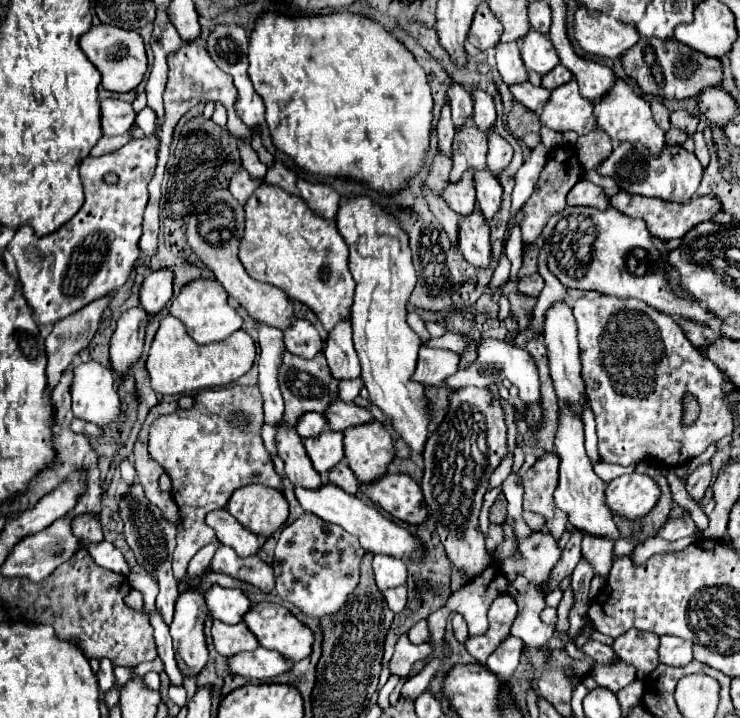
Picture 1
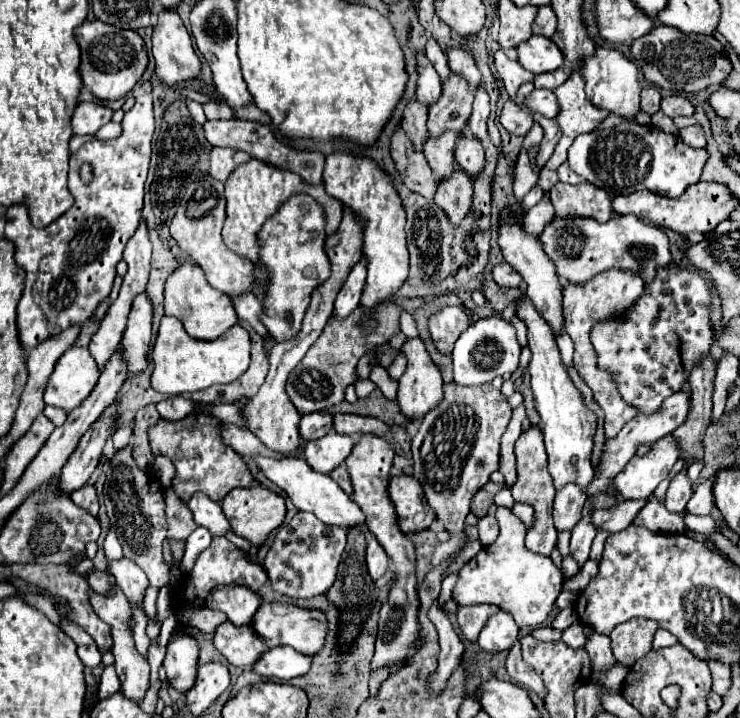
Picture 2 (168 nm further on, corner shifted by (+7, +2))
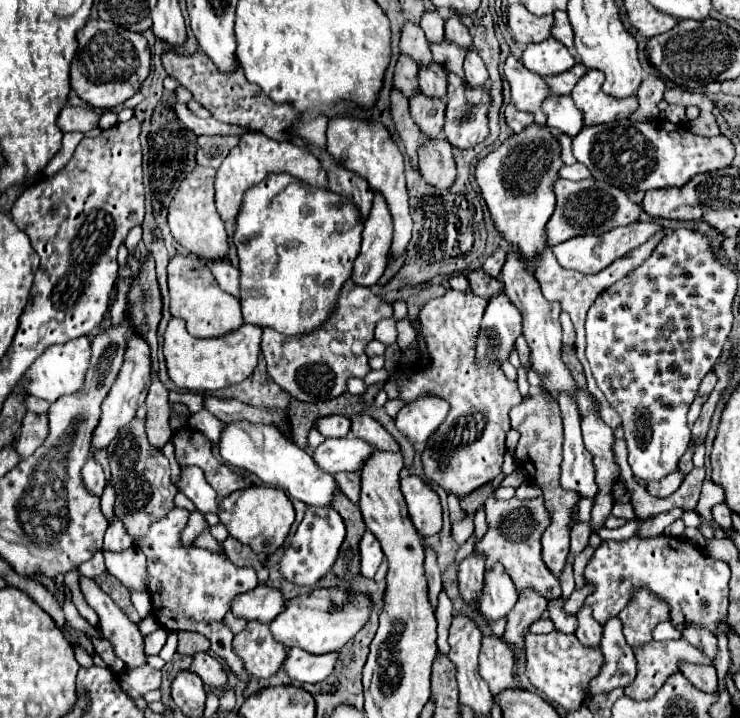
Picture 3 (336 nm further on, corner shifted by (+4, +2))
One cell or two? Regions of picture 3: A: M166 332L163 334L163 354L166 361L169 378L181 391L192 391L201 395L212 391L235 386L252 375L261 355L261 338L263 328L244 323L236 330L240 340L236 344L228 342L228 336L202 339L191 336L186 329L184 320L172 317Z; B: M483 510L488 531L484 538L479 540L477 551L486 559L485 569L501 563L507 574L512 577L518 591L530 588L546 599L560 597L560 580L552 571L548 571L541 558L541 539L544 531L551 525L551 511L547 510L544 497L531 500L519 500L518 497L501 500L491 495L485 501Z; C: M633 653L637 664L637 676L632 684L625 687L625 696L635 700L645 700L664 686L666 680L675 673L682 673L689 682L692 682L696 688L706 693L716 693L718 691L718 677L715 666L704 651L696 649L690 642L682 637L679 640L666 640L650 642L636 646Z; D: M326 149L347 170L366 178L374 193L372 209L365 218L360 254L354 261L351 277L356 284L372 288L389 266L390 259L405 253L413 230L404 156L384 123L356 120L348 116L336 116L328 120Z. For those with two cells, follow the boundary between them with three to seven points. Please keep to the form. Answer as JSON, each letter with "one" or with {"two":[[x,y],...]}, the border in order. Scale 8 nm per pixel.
{"A":"one","B":"one","C":{"two":[[711,665],[691,663],[684,660],[678,666],[679,672]]},"D":{"two":[[373,191],[377,190],[382,194],[391,214],[393,230],[389,254],[392,257]]}}

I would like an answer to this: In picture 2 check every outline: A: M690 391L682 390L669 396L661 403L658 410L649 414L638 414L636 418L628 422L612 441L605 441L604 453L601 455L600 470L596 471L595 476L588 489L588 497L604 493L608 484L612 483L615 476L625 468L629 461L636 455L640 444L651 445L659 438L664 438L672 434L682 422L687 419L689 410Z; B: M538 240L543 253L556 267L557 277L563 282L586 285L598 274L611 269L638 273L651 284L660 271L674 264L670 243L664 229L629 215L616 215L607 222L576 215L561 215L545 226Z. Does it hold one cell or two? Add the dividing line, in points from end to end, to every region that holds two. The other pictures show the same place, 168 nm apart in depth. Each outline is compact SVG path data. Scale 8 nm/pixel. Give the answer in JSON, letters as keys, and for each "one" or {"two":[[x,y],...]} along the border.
{"A":"one","B":"one"}

